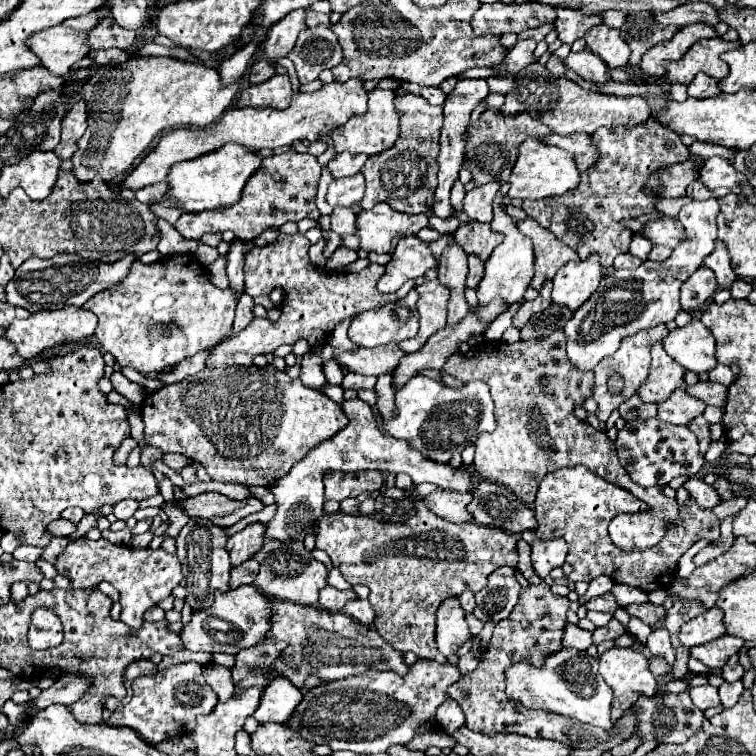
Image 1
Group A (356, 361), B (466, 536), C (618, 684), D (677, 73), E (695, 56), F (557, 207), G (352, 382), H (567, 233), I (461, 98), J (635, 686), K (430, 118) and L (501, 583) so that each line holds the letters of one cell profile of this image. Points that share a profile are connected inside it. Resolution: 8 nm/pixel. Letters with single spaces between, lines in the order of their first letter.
A
B
C J
D E
F H
G
I
K
L

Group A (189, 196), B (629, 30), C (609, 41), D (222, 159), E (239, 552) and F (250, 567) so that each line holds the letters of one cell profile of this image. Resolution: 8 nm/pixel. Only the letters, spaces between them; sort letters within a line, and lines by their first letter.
A D
B
C
E
F

